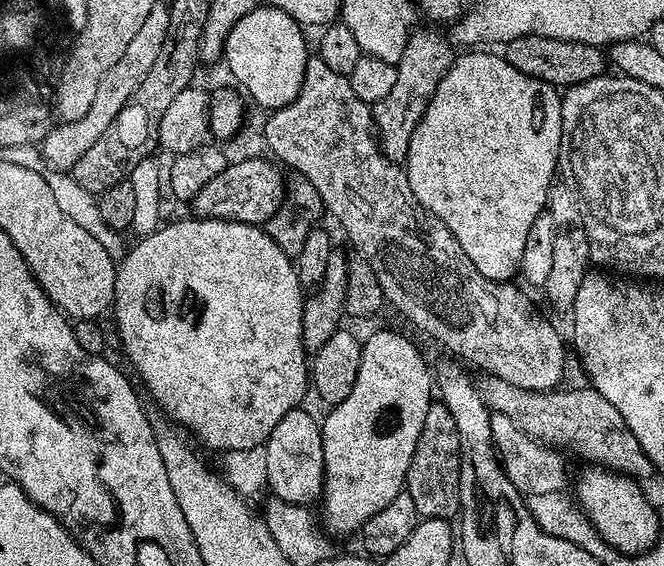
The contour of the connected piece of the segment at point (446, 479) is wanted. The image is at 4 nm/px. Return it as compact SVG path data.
M434 402L426 410L422 434L408 467L406 494L414 498L414 506L425 521L451 521L460 510L460 443L458 428L447 406Z

